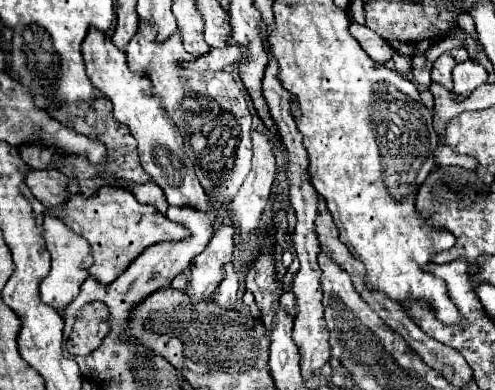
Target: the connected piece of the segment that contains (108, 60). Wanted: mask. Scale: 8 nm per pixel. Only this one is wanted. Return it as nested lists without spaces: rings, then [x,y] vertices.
[[[90,28],[86,40],[82,42],[82,58],[90,82],[112,100],[114,120],[126,124],[130,128],[130,134],[136,138],[140,164],[144,172],[152,178],[152,182],[162,188],[168,204],[178,208],[198,208],[200,212],[212,212],[212,204],[194,174],[194,164],[184,152],[184,142],[176,124],[170,120],[170,116],[166,116],[162,100],[158,100],[158,96],[152,96],[150,78],[130,72],[126,66],[126,54],[120,52],[112,44],[112,40],[96,28]]]

